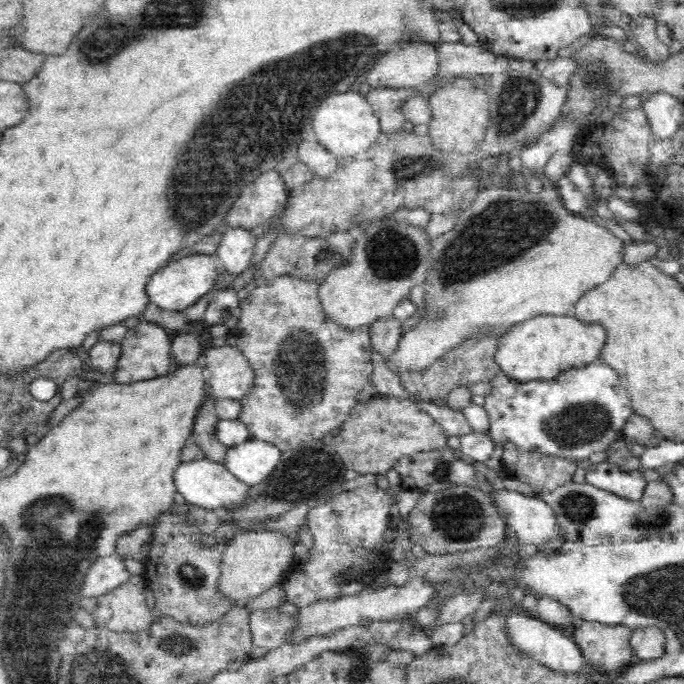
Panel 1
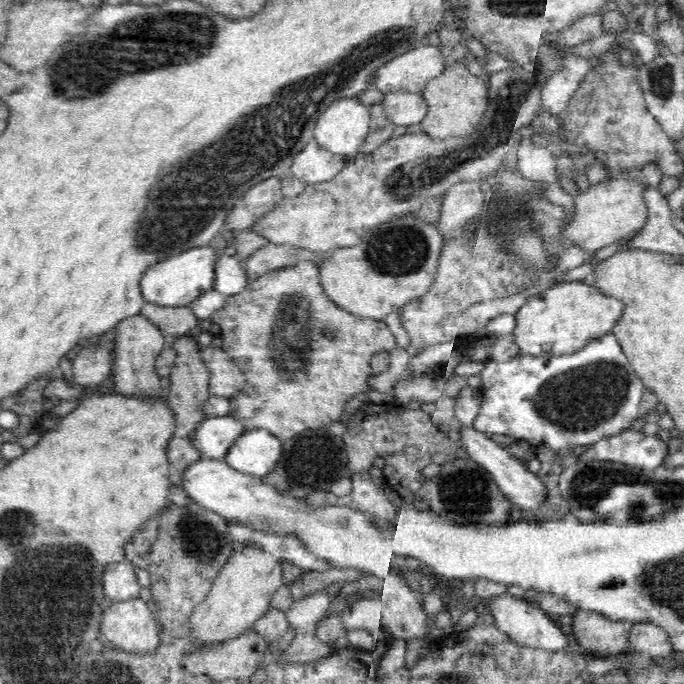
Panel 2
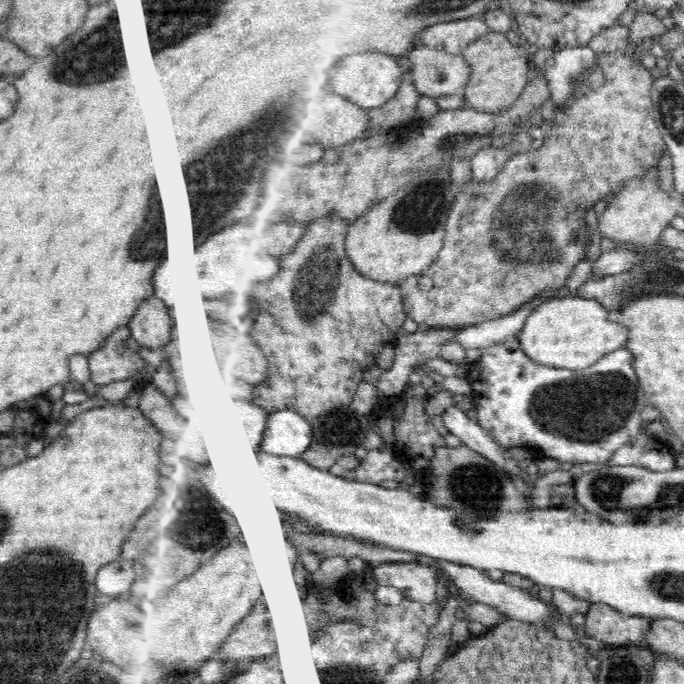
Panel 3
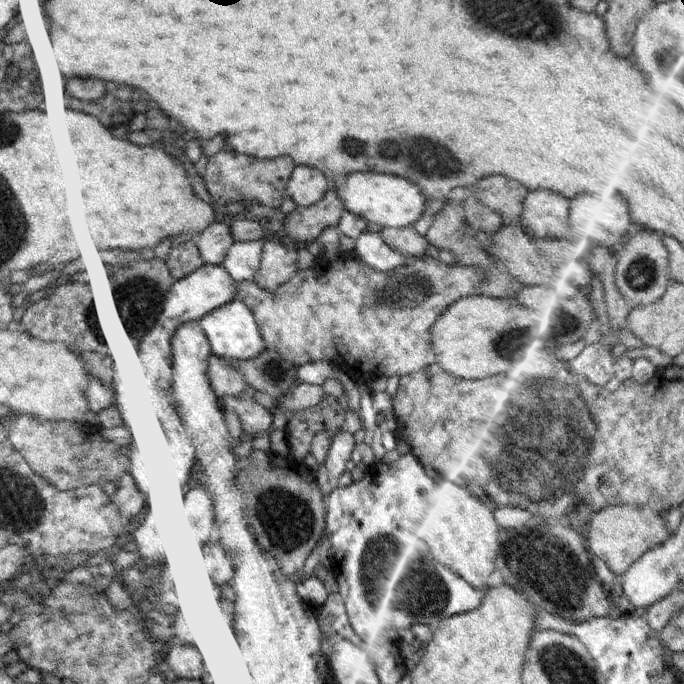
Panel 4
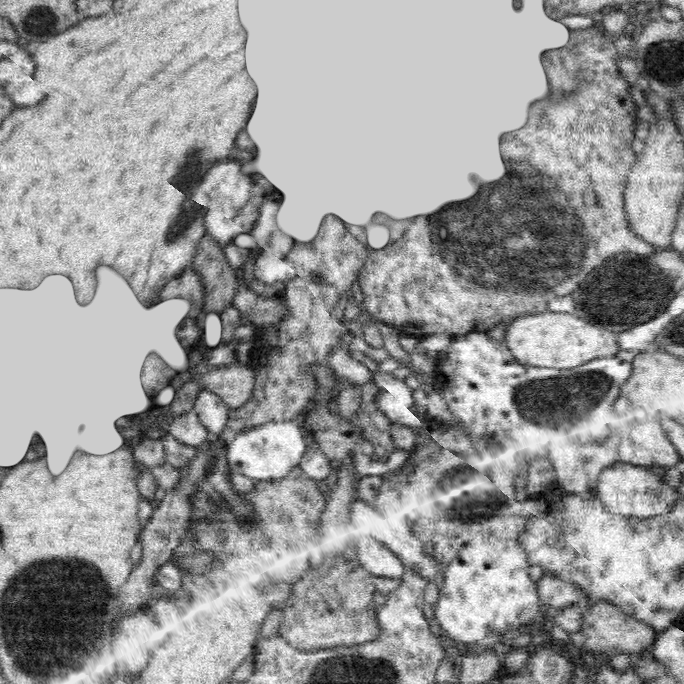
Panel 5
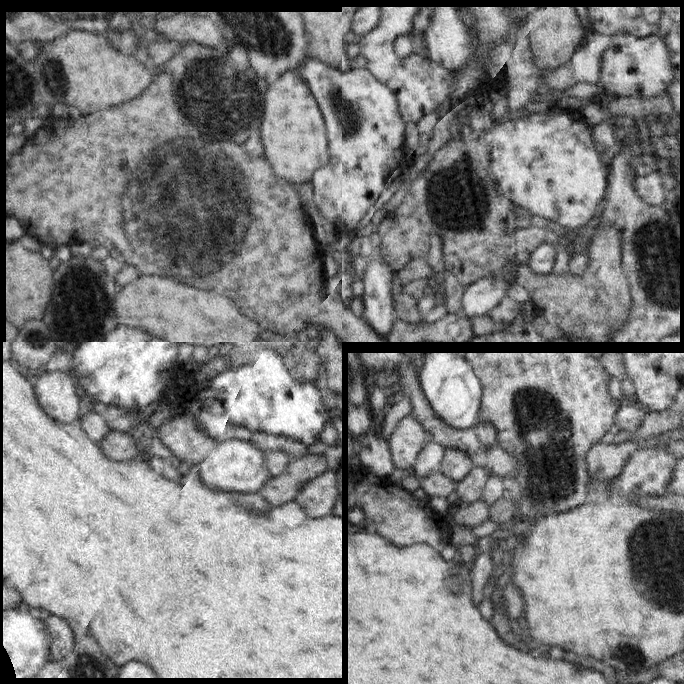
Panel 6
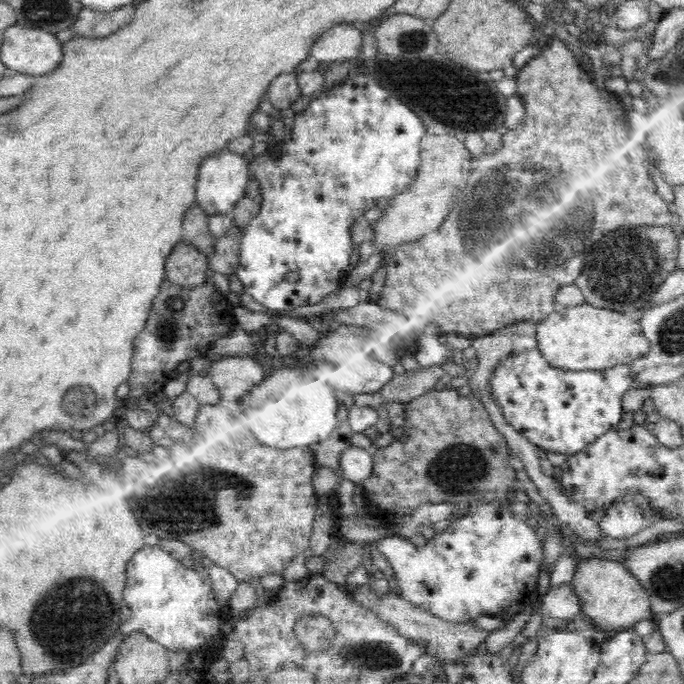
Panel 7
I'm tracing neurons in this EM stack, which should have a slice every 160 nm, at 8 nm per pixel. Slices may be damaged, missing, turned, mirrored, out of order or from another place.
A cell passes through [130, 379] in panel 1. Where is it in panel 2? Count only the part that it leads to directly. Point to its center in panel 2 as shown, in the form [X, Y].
[138, 344]

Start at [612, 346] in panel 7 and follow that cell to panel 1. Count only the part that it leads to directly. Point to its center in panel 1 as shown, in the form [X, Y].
[535, 350]

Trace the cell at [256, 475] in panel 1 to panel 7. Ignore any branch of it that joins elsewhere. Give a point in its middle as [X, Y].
[298, 411]

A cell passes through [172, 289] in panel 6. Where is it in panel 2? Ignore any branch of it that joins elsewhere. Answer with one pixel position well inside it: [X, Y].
[370, 281]

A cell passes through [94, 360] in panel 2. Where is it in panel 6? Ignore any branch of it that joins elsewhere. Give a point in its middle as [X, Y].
[394, 512]

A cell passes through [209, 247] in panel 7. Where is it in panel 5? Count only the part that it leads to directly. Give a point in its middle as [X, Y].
[222, 288]

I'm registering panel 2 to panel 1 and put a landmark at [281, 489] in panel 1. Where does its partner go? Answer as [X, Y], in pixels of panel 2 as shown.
[279, 492]

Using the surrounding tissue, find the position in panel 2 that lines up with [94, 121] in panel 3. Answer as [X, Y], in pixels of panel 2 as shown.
[92, 130]

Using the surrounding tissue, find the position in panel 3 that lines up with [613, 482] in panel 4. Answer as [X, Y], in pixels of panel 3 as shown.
[609, 175]

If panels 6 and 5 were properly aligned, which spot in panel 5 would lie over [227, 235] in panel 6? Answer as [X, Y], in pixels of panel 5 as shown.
[466, 253]

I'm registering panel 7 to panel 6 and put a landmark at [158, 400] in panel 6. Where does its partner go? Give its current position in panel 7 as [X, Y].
[318, 158]

